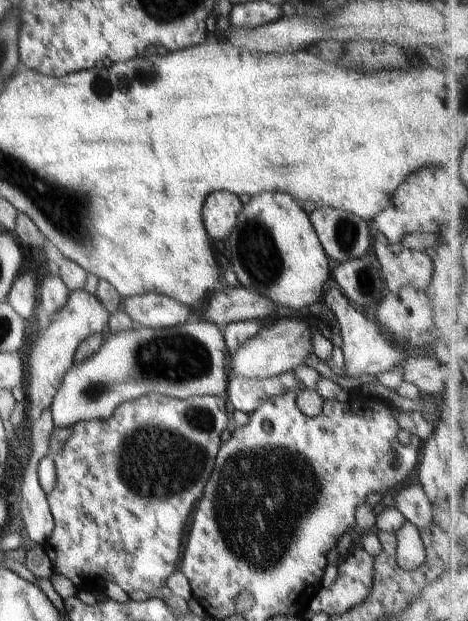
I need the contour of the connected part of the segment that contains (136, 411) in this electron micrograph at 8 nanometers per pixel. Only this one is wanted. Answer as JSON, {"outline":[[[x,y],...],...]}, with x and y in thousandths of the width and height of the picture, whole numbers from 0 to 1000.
{"outline":[[[327,631],[254,651],[250,660],[244,660],[241,670],[229,673],[229,676],[160,680],[152,686],[154,699],[147,702],[147,707],[137,712],[135,720],[122,731],[107,734],[113,747],[118,747],[122,776],[118,776],[113,791],[100,797],[100,807],[109,829],[118,837],[118,850],[94,886],[113,911],[115,923],[147,931],[165,950],[171,948],[199,955],[237,937],[239,940],[250,940],[271,957],[288,950],[303,950],[318,957],[321,961],[342,960],[344,947],[357,942],[357,931],[370,921],[376,921],[382,889],[387,889],[387,866],[395,837],[408,828],[408,821],[417,818],[421,805],[429,805],[438,783],[447,775],[447,763],[451,763],[455,747],[462,744],[462,734],[474,713],[472,700],[485,691],[489,676],[483,657],[481,644],[455,638],[412,638],[400,643],[374,643],[340,634],[340,631]]]}

